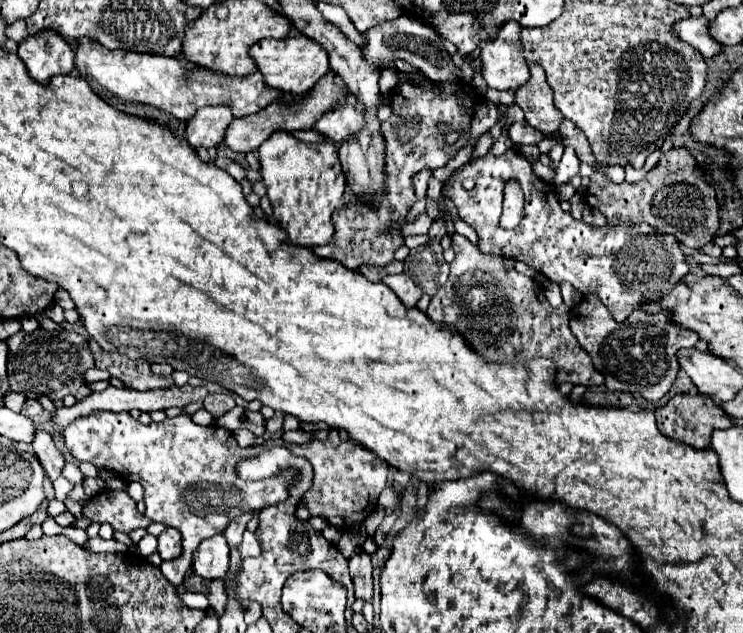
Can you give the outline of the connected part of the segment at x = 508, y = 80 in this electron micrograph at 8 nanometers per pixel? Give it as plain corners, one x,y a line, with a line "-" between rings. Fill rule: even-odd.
505,24
497,40
481,44
483,78
489,88
495,90
517,90
529,80
529,66
523,58
521,26

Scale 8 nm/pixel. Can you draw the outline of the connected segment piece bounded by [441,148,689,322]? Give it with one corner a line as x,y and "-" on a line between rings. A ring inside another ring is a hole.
509,148
503,156
493,156
487,152
485,156
467,162
451,174
441,192
453,200
459,218
477,232
477,246
483,254
521,260
547,276
551,282
559,284
565,280
581,294
595,294
617,322
623,322
643,302
659,300
665,296
665,292
671,292
675,284
689,272
675,236
665,236
655,228
649,228
649,224
607,224
597,228
577,222
571,214
561,210
555,188
537,178
531,164
515,148
-
469,178
475,182
471,190
463,186
463,180
-
509,180
517,180
525,196
523,220
515,230
499,228
503,188

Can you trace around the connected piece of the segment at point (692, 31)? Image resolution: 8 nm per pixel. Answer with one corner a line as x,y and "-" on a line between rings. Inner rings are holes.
689,18
689,20
681,20
681,24
673,26
673,32
677,32
677,36
681,36
681,40
693,44
705,58
713,58
717,54
721,54
721,44
711,38
709,34
709,20
701,18

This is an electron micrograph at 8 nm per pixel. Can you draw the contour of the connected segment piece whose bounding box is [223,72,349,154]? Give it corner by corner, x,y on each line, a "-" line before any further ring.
329,72
321,78
321,84
317,84
317,88
313,88
313,92
307,94
307,98
295,102
295,104
281,104
281,102
273,102
267,108
263,108
261,112
255,112
251,116
245,118
235,118
223,138
223,144
227,148
231,148
237,154
249,154
255,152
273,132
277,130
285,130
285,132
295,132
295,130
309,130
315,126
315,122
327,112
331,110
335,104
345,102
349,88
345,84
337,84
335,82
335,72

